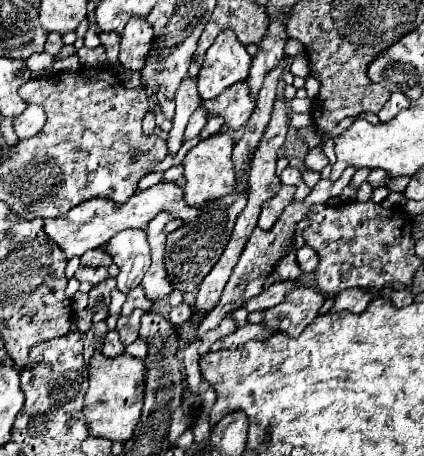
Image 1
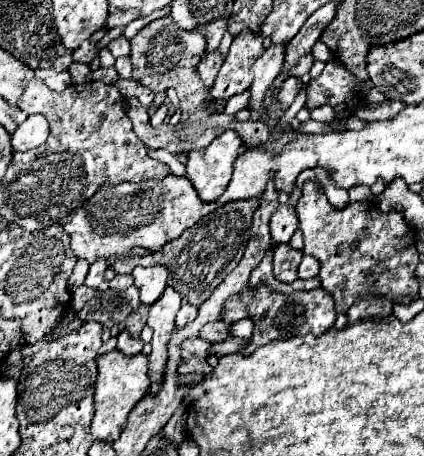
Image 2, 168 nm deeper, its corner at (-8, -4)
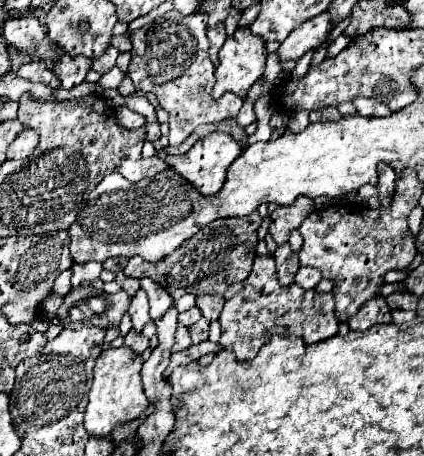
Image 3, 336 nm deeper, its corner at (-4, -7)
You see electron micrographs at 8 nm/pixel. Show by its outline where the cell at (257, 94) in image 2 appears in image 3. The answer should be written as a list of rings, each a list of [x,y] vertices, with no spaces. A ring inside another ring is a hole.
[[[328,11],[316,15],[314,19],[308,19],[300,27],[296,27],[296,31],[292,31],[292,35],[288,35],[286,41],[280,45],[278,49],[280,59],[282,61],[300,59],[306,51],[322,45],[332,29],[334,25],[332,25],[332,17]]]

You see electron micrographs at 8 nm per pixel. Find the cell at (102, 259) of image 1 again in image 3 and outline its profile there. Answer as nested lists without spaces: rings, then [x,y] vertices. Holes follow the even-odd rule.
[[[258,213],[246,215],[244,219],[218,219],[212,227],[204,227],[192,239],[182,243],[170,257],[154,263],[144,261],[142,257],[128,259],[124,275],[144,279],[150,277],[162,287],[172,287],[172,297],[178,299],[184,293],[208,291],[210,295],[222,295],[232,283],[244,281],[252,269],[252,259],[258,245],[258,229],[262,217]]]

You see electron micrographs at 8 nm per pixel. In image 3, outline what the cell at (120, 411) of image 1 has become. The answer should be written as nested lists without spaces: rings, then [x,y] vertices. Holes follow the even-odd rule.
[[[124,345],[118,349],[106,349],[100,353],[100,357],[96,359],[94,385],[90,389],[90,401],[84,415],[84,427],[90,435],[110,437],[112,427],[116,427],[116,423],[136,419],[136,415],[146,411],[150,403],[142,389],[140,369],[142,369],[142,357]]]

